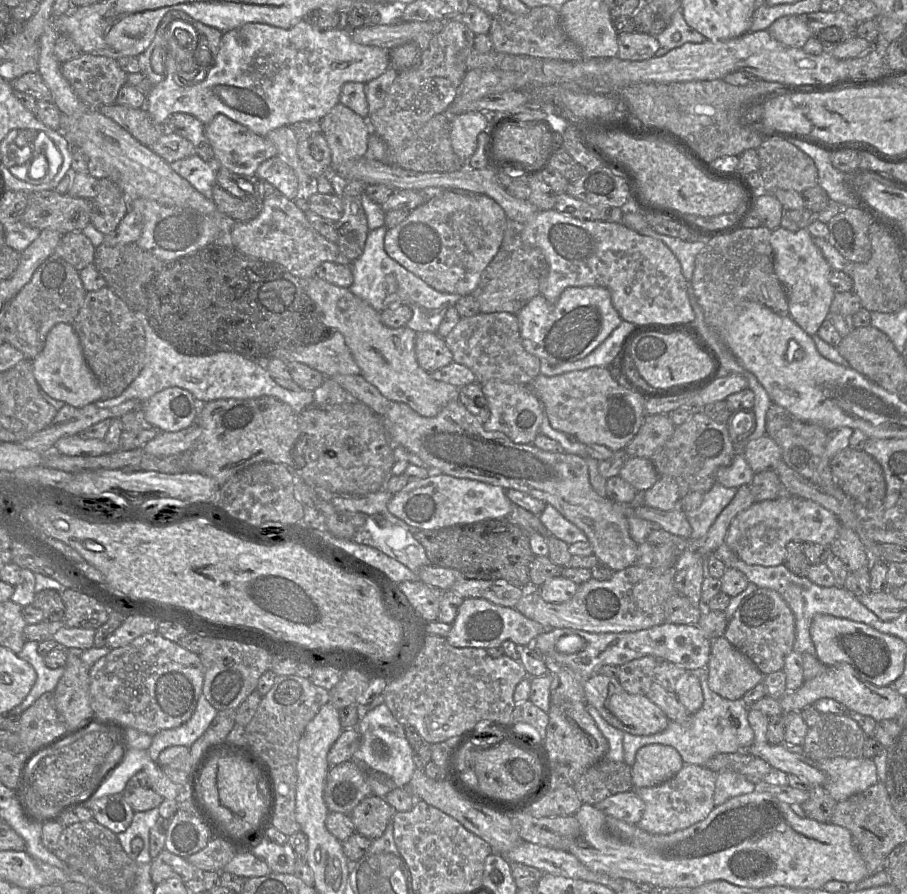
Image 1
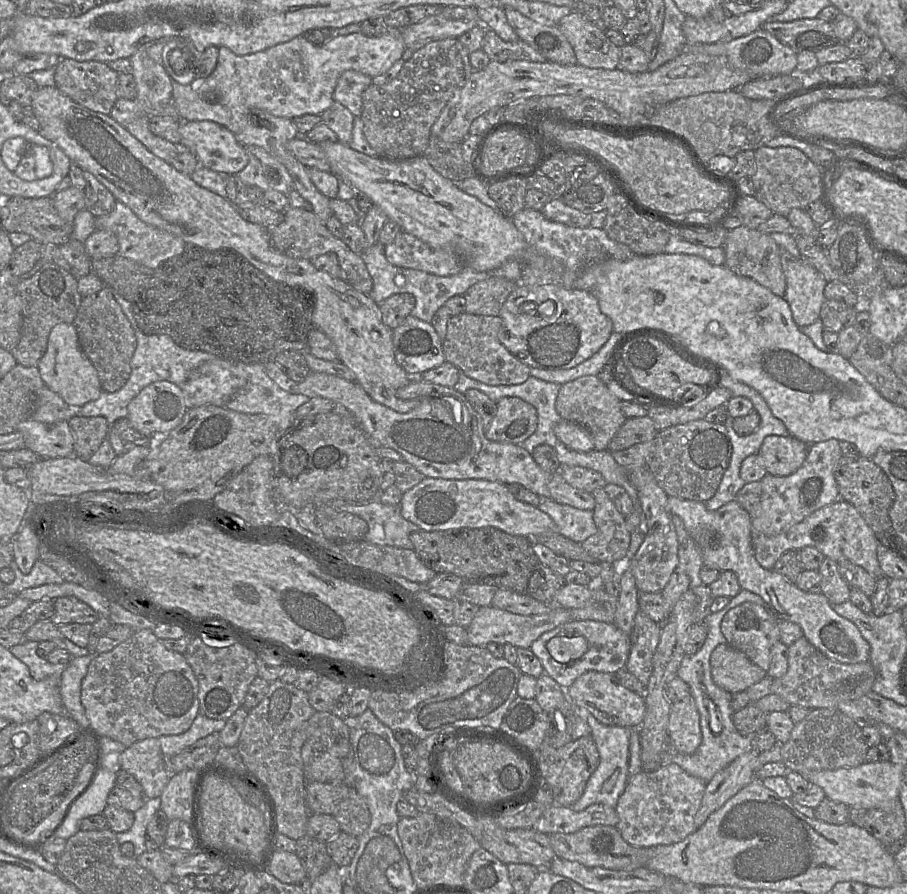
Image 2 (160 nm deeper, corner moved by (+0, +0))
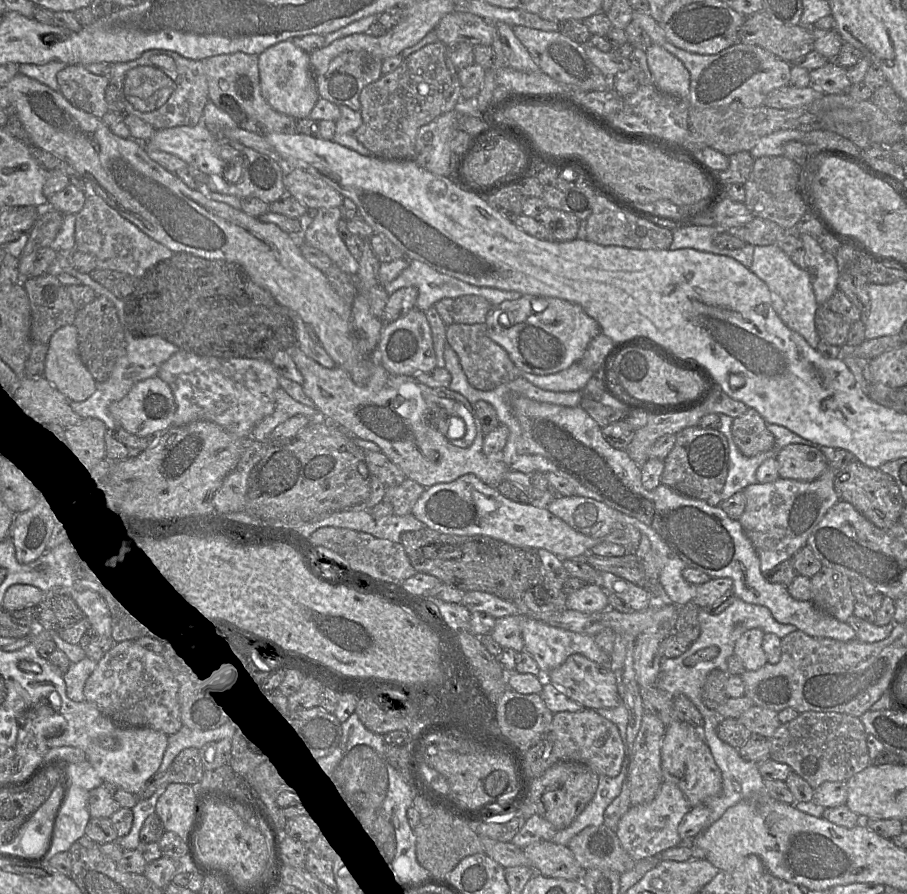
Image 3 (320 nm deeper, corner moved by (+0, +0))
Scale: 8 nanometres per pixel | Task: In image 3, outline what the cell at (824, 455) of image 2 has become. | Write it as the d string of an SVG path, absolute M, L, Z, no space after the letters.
M829 466L818 479L811 482L779 477L774 482L755 483L742 490L746 506L738 521L759 557L762 573L792 559L798 550L806 546L814 528L840 500L834 488L835 474Z

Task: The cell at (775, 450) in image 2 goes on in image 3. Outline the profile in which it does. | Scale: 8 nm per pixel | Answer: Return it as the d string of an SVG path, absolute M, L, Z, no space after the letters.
M790 444L776 457L781 478L811 482L818 479L828 468L824 452L817 446Z

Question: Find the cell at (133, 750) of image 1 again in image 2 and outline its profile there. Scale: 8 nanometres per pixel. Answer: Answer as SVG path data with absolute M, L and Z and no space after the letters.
M102 736L95 745L95 774L85 789L64 814L62 825L56 836L69 839L80 830L80 821L96 814L102 814L107 806L107 797L116 786L116 774L121 769L119 757L126 747L117 741Z

